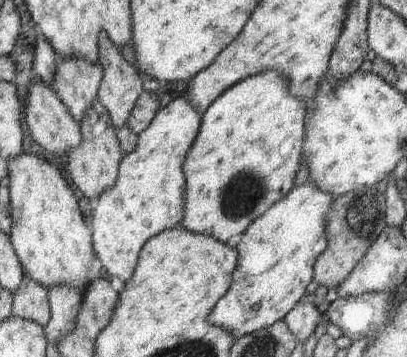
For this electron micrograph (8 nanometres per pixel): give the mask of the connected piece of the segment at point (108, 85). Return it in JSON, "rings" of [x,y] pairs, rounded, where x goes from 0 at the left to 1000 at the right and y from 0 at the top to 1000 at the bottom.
{"rings":[[[256,90],[241,98],[238,126],[243,134],[241,176],[251,182],[253,190],[248,232],[238,258],[238,280],[265,308],[278,353],[287,361],[310,350],[310,333],[329,289],[339,280],[344,261],[351,255],[349,232],[356,216],[344,210],[334,185],[300,160],[290,140],[290,129],[285,129]]]}

